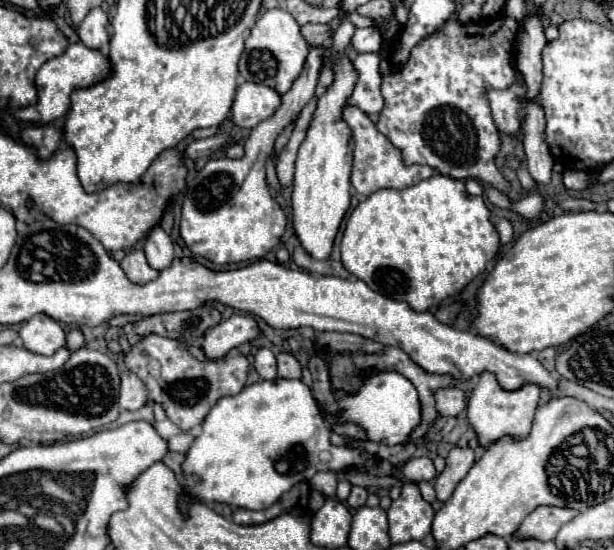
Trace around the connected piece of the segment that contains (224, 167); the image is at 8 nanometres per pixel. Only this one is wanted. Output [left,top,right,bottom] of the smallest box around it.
[180,46,324,266]

